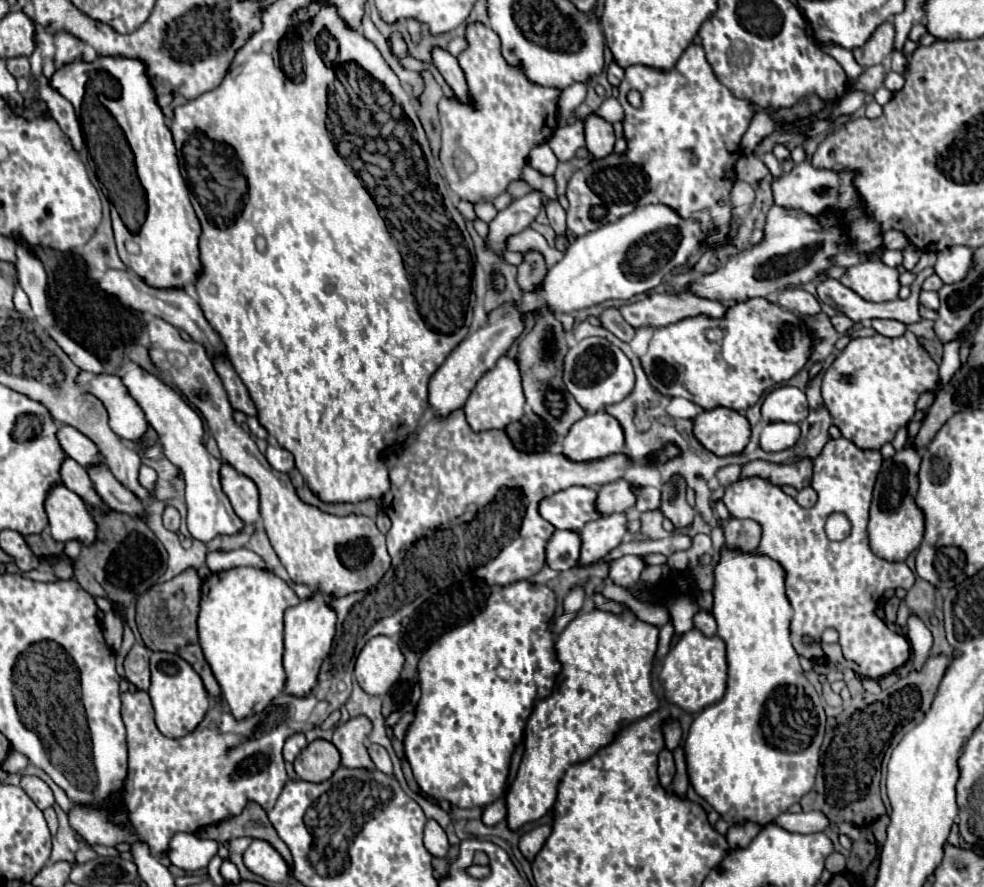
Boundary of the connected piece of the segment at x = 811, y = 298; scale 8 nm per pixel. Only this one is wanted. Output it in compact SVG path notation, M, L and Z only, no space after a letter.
M799 287L783 289L777 299L779 299L779 305L787 309L795 309L797 313L803 313L803 315L817 315L821 311L817 297Z

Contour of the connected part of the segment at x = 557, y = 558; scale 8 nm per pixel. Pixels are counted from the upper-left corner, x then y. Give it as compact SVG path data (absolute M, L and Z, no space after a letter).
M555 531L547 543L547 565L555 571L567 571L579 561L581 537L575 531Z

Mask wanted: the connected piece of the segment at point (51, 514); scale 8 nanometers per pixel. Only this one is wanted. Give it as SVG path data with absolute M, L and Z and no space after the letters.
M55 483L55 487L51 487L51 491L47 493L45 511L53 539L79 539L83 545L91 545L97 541L97 525L89 513L89 507L79 495L69 491L63 483Z

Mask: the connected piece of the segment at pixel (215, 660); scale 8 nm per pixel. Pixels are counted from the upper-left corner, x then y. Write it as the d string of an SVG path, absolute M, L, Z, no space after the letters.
M233 567L203 579L199 601L199 643L237 719L263 711L285 687L281 669L283 611L299 603L287 581L269 569Z

